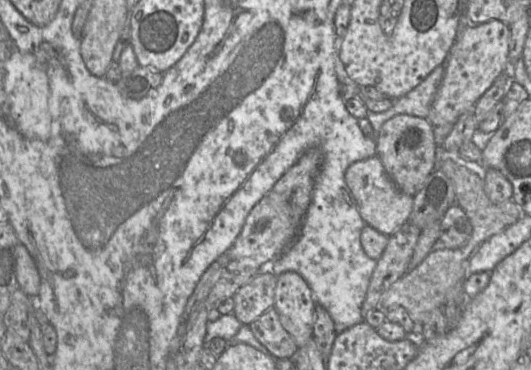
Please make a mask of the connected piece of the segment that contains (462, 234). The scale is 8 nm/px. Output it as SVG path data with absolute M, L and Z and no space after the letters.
M454 204L449 207L440 221L437 247L462 248L469 242L472 230L471 222L464 210Z

